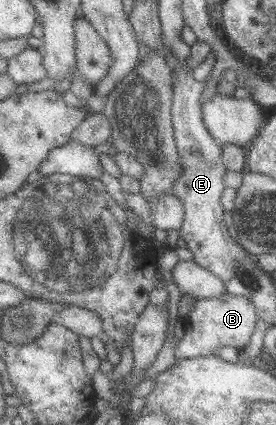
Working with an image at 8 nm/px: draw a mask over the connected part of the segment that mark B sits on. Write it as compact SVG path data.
M225 293L217 298L197 299L193 310L184 318L183 336L174 346L174 355L177 359L190 359L213 355L214 349L219 346L245 347L257 320L257 312L247 298Z

